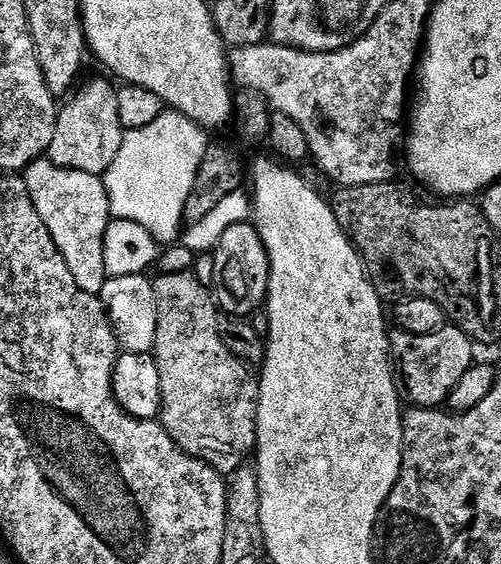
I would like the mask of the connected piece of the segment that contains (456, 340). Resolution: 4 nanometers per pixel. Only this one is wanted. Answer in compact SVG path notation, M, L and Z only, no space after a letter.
M447 324L441 330L428 336L416 336L397 328L389 331L390 365L394 367L394 383L399 398L410 397L409 405L414 408L438 408L449 403L452 388L460 384L464 372L475 365L475 343L469 334L453 324Z

